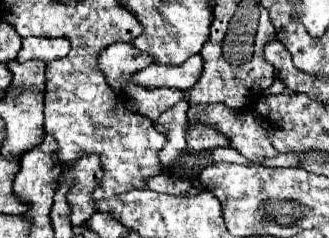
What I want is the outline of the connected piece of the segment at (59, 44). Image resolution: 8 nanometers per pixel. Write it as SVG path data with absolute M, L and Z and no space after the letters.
M25 37L23 47L17 55L19 63L25 61L43 61L51 63L55 59L61 59L69 53L69 41L67 39L45 39L45 37Z

